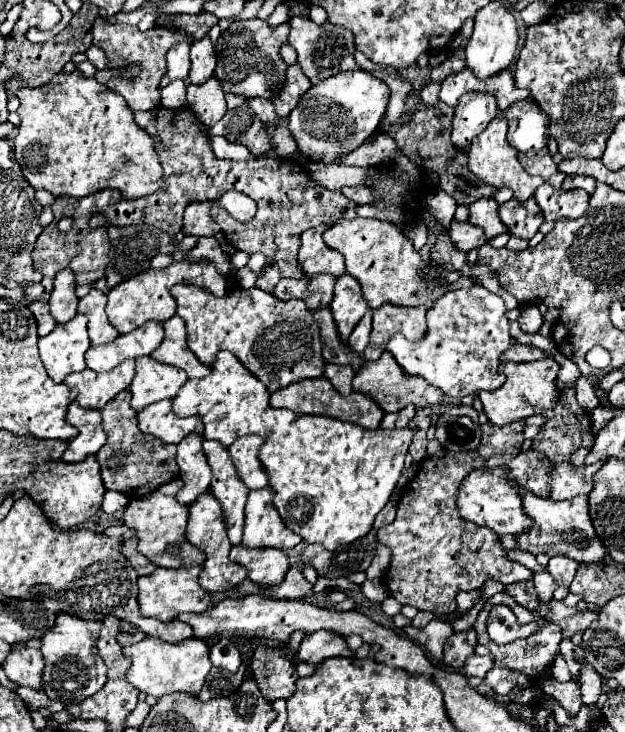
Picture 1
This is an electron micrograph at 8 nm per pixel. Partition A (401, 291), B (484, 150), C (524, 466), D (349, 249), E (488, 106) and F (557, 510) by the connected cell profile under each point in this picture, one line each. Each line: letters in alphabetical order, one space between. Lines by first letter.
A D
B
C
E
F

